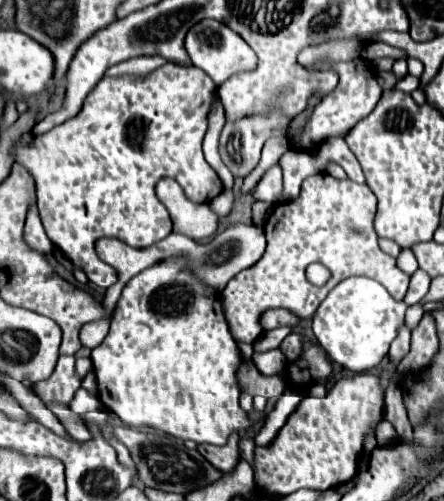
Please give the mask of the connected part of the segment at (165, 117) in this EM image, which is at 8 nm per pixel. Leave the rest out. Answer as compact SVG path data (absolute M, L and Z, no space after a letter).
M172 62L142 78L102 78L86 96L82 110L74 118L46 134L34 136L28 144L16 150L16 162L22 164L38 182L38 212L46 236L76 268L82 268L90 282L108 288L116 280L112 266L96 256L94 244L100 238L110 236L130 246L146 248L170 234L170 214L164 204L158 202L154 192L158 180L174 178L184 188L186 196L194 198L198 204L210 202L222 192L218 174L202 154L202 140L208 128L208 110L214 90L216 84L208 74L204 74L204 70Z

